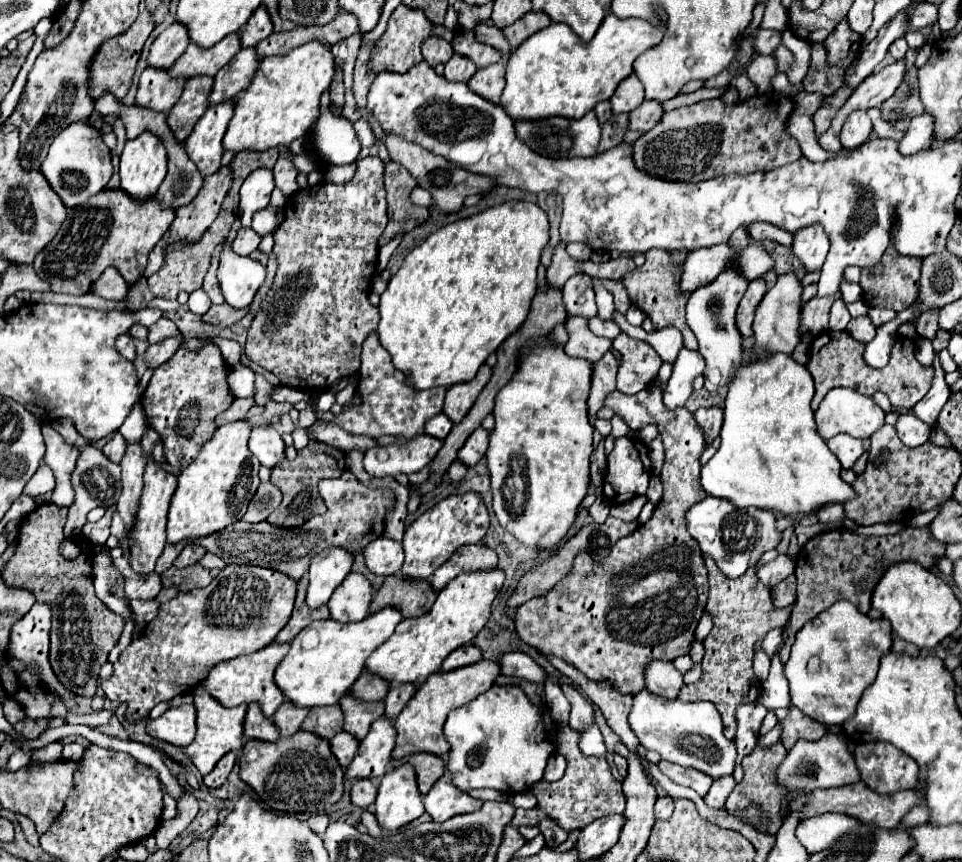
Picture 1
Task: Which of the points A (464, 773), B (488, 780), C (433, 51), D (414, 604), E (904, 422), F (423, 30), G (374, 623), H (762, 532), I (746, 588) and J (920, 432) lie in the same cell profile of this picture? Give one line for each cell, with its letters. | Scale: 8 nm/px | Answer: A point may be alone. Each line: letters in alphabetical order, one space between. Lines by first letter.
A B
C
D
E J
F
G
H
I

